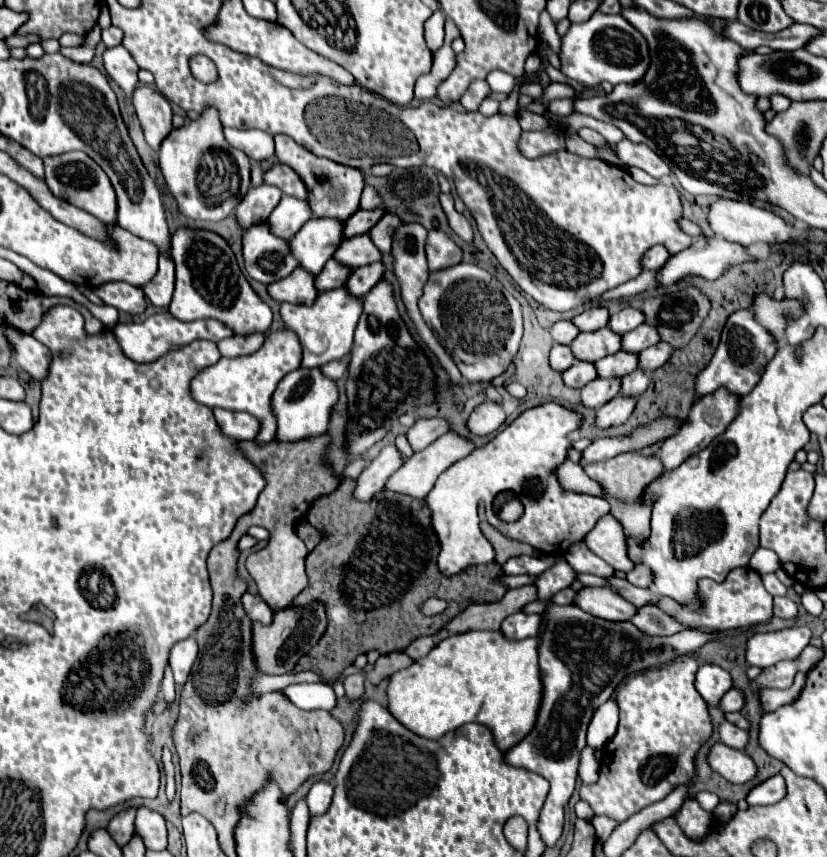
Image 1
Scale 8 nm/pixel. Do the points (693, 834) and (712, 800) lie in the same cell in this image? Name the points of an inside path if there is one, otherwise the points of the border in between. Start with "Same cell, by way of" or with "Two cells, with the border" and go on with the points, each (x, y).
Two cells, with the border (695, 798), (704, 810), (712, 812)

